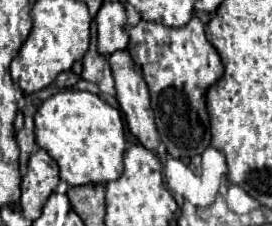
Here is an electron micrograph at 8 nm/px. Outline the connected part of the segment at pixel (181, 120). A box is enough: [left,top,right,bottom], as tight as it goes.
[129,17,223,159]

